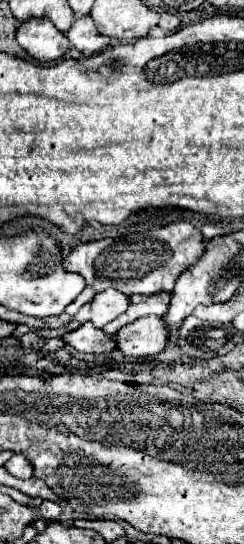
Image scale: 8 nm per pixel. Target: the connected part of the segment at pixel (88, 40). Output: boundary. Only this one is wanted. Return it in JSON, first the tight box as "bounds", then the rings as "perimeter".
{"bounds":[67,16,111,54],"perimeter":[[[83,16],[75,20],[71,30],[67,32],[67,38],[73,44],[73,48],[77,48],[83,54],[95,54],[99,50],[105,50],[111,42],[111,38],[105,38],[97,32],[91,16]]]}

